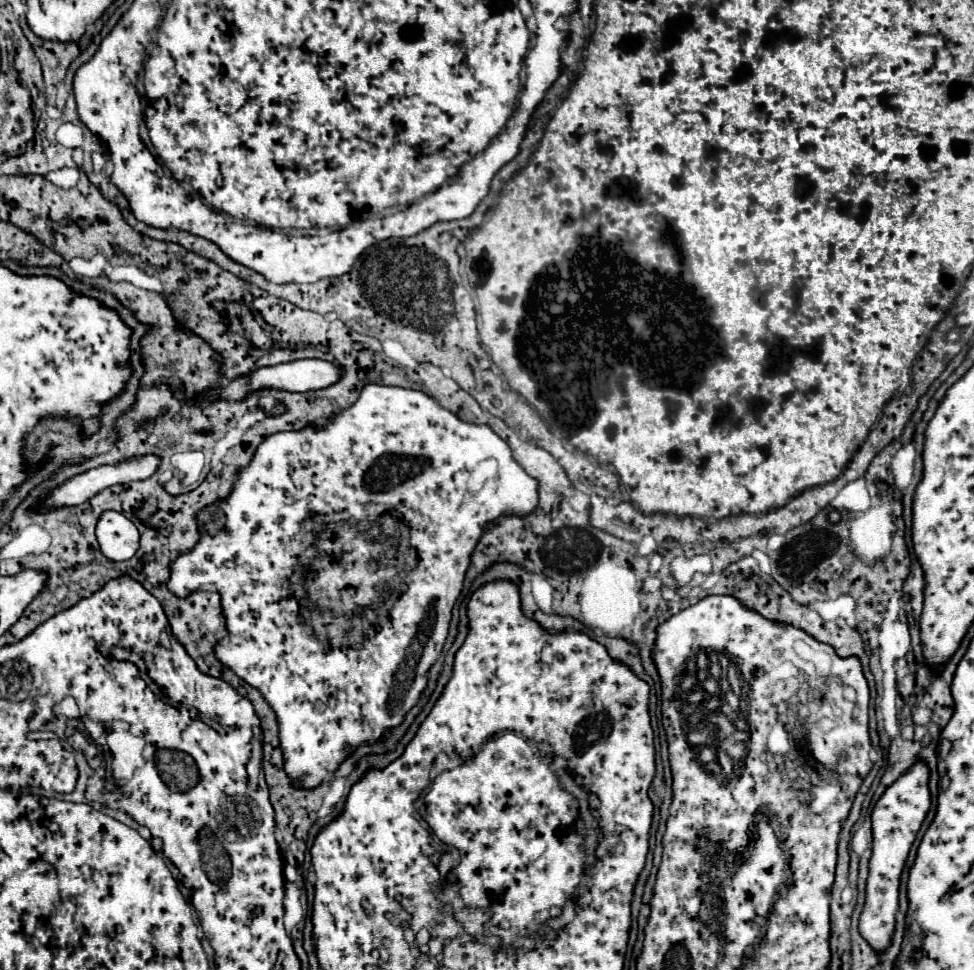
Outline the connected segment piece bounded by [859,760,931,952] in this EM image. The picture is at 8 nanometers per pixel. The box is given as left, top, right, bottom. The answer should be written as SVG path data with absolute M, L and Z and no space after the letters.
M917 760L909 772L901 774L897 782L893 782L885 794L879 798L871 813L873 845L869 878L867 878L867 898L865 908L859 920L859 932L869 942L875 952L885 952L893 940L895 930L895 914L899 910L899 886L901 872L905 868L909 850L915 842L915 836L931 808L931 792L929 792L929 766Z

